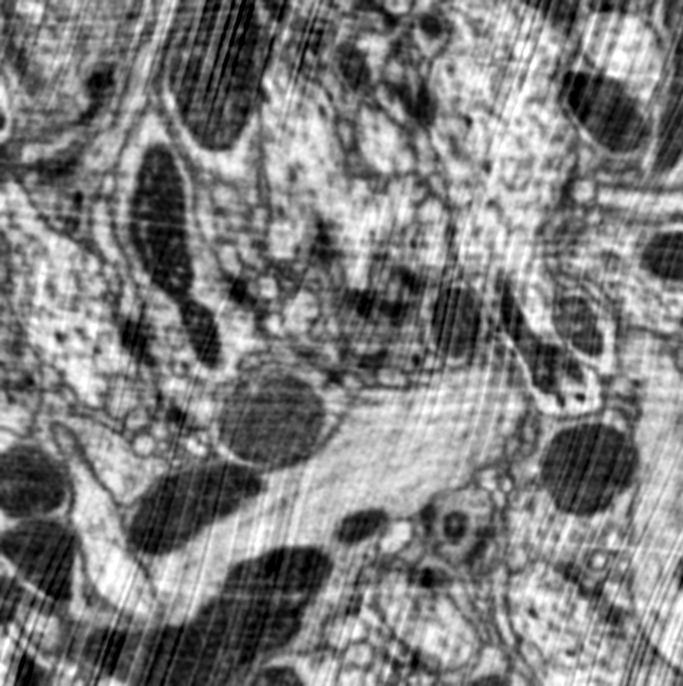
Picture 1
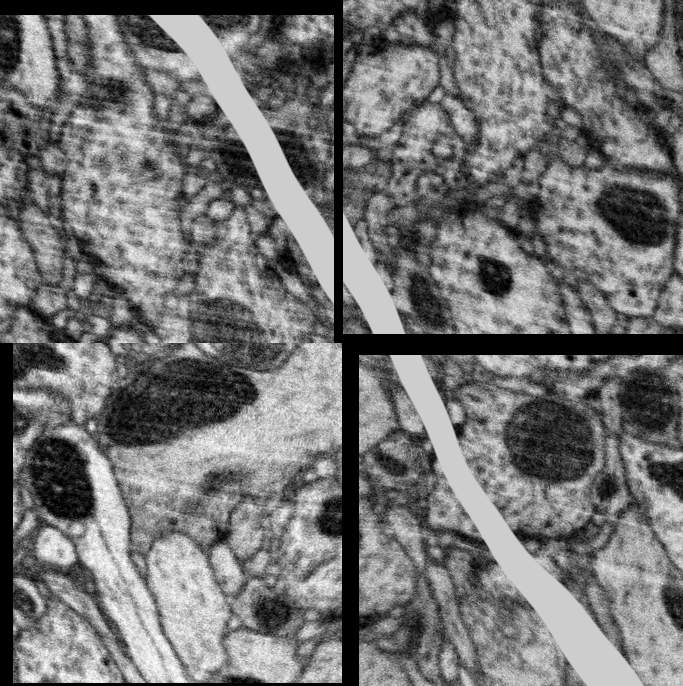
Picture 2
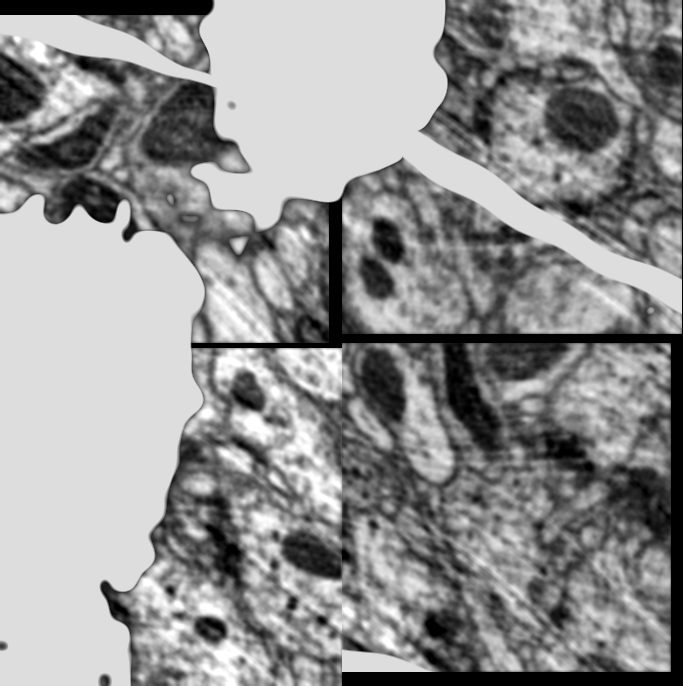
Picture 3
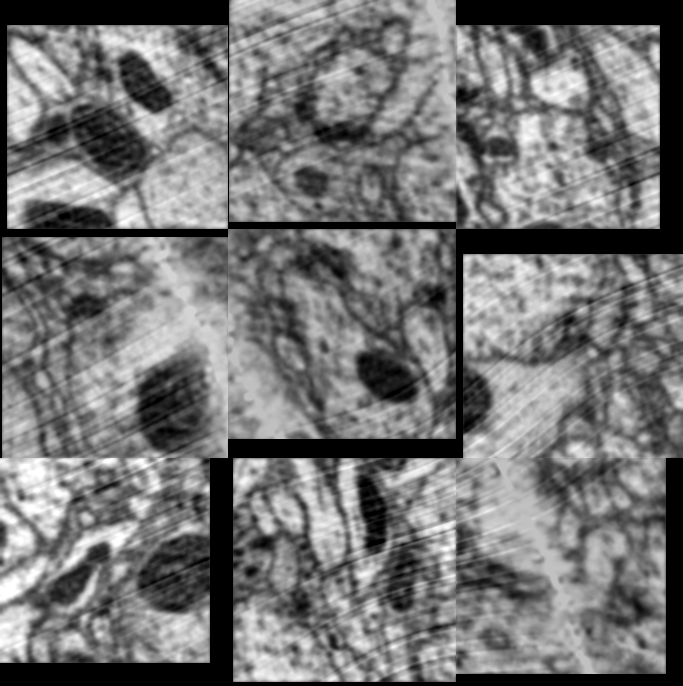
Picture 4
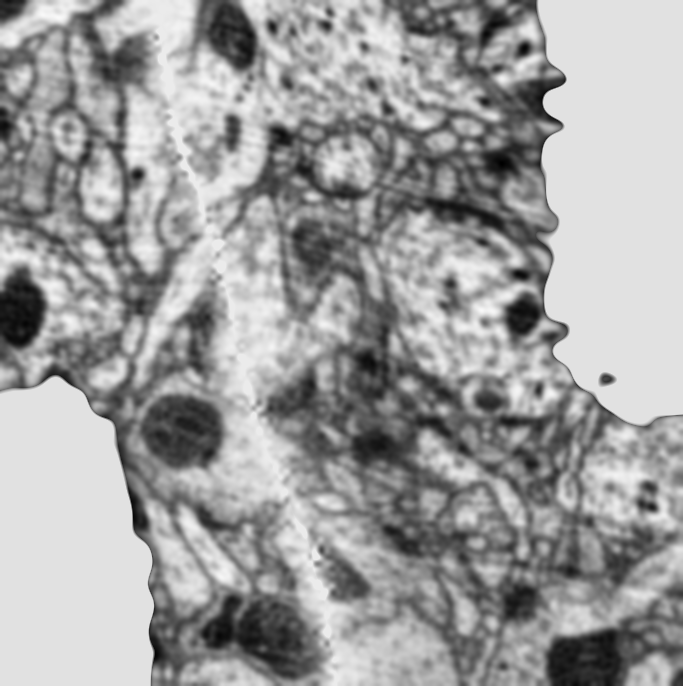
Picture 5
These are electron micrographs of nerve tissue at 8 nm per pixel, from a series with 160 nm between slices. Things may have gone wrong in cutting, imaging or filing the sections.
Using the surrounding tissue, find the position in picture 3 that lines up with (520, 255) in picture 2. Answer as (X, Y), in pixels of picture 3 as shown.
(231, 610)

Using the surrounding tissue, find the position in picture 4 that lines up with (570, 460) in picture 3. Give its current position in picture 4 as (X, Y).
(442, 547)

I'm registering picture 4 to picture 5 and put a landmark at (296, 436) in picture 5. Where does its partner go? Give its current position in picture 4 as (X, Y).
(551, 378)

